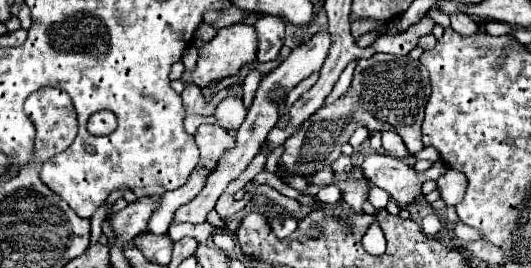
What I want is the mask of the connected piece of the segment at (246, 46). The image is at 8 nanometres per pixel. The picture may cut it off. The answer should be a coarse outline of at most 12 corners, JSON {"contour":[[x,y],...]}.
{"contour":[[232,23],[200,51],[182,81],[206,87],[256,61],[252,25]]}

